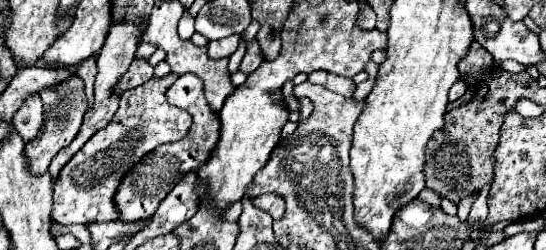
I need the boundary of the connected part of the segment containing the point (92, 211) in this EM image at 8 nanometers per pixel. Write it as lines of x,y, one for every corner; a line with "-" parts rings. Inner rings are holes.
168,75
162,79
150,79
140,87
128,89
120,97
120,107
108,125
108,129
100,129
70,161
60,169
54,181
54,207
52,221
62,225
72,223
102,223
118,219
118,211
114,209
114,189
118,189
118,181
134,167
146,153
162,143
172,143
182,139
190,125
192,117
184,109
172,107
166,101
166,89
178,79
178,75

